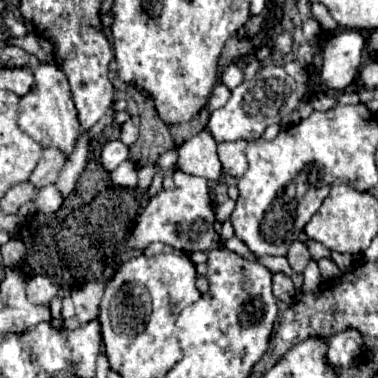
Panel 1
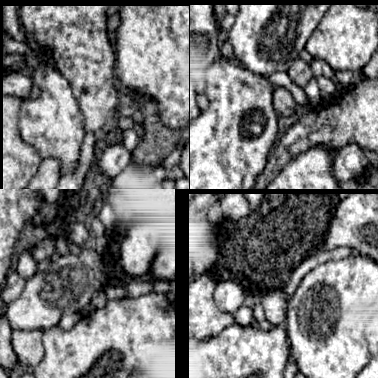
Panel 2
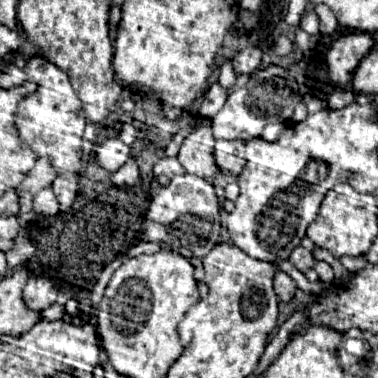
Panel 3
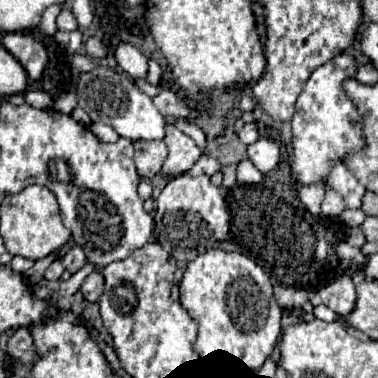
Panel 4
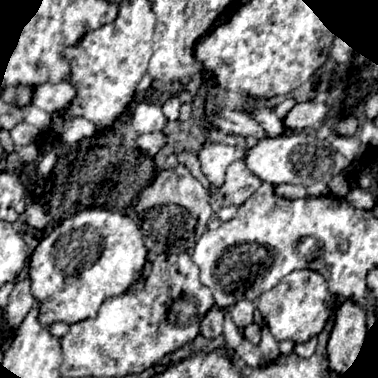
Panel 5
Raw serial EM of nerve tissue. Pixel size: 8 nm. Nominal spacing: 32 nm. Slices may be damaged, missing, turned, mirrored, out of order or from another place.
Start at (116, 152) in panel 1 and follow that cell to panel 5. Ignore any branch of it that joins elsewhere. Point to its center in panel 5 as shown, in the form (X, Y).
(147, 118)

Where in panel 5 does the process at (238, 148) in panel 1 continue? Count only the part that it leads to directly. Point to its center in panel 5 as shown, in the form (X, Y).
(240, 184)

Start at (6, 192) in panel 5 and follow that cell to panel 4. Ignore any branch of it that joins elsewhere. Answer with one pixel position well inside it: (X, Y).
(338, 295)

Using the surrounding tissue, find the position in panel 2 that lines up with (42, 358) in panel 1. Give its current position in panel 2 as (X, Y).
(231, 362)

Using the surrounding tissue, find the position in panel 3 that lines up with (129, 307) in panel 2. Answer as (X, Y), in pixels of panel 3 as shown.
(333, 118)

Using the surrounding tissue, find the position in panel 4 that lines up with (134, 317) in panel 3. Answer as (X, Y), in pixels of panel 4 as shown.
(243, 317)

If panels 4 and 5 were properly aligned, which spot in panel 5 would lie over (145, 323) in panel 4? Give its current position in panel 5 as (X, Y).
(148, 324)

